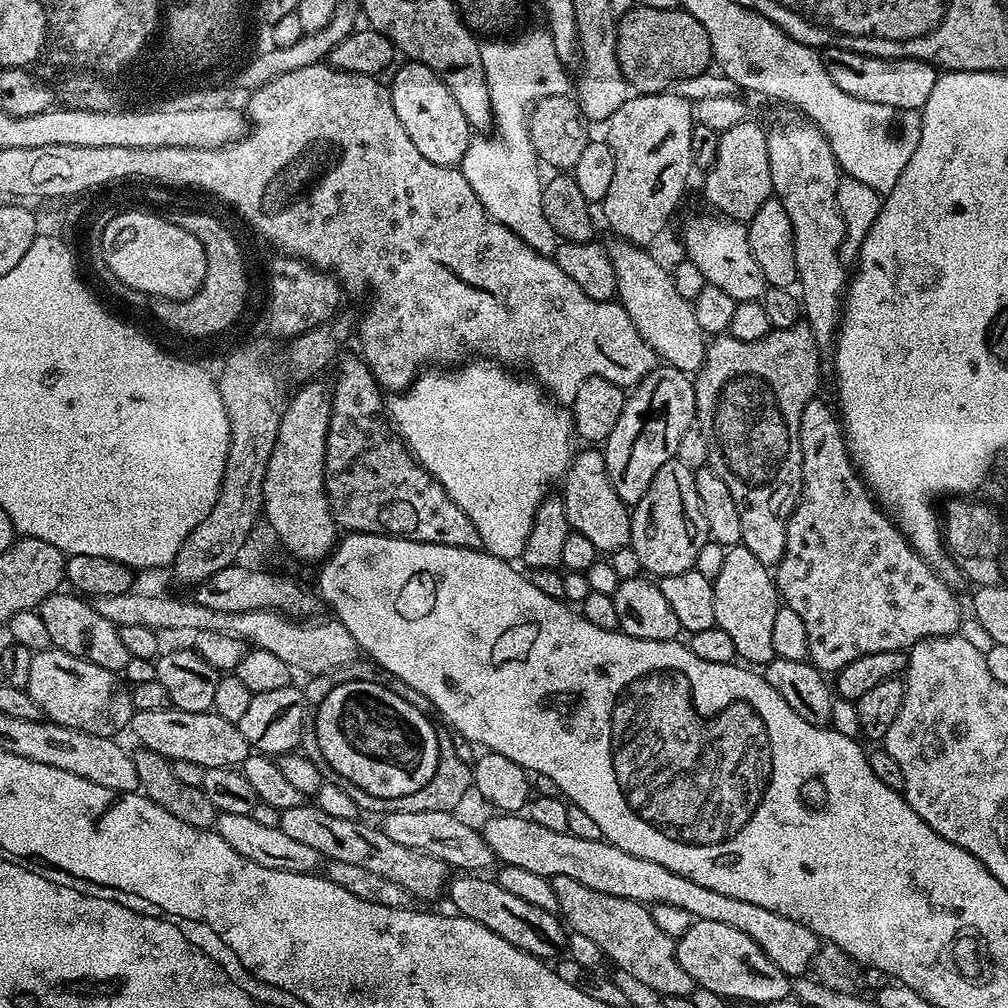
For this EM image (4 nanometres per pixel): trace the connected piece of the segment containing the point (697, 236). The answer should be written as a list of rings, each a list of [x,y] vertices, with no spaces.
[[[708,214],[712,216],[696,216],[684,228],[684,248],[687,259],[692,260],[695,266],[701,270],[705,281],[718,290],[726,290],[730,298],[735,300],[760,300],[766,287],[762,278],[762,270],[758,262],[754,262],[754,254],[750,254],[750,242],[748,241],[748,229],[739,220],[730,220],[727,216]]]

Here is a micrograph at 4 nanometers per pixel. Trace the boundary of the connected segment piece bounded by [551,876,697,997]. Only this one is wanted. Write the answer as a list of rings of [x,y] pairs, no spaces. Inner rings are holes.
[[[565,876],[551,877],[554,895],[558,898],[559,915],[563,923],[572,932],[583,934],[600,947],[601,953],[613,960],[616,968],[626,970],[626,974],[634,974],[650,990],[660,996],[682,995],[691,997],[697,986],[682,970],[676,957],[676,940],[658,927],[651,911],[645,905],[614,898],[614,894],[602,894],[598,890],[590,890],[590,886],[582,886],[582,882],[574,882],[574,878]]]

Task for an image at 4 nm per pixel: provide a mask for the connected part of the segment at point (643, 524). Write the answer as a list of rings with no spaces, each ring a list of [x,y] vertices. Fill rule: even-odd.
[[[673,458],[654,474],[650,490],[631,509],[632,542],[630,547],[638,554],[641,569],[649,577],[659,578],[670,574],[691,572],[696,567],[698,550],[710,539],[706,526],[706,514],[702,514],[702,502],[698,502],[696,474],[682,461]]]

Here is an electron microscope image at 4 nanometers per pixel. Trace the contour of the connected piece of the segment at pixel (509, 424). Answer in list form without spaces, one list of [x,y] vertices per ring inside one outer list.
[[[476,358],[468,363],[455,367],[453,370],[421,371],[420,375],[413,380],[411,386],[405,388],[399,394],[393,395],[392,400],[387,401],[386,416],[394,429],[395,435],[403,440],[405,448],[412,453],[413,458],[444,487],[446,494],[454,503],[462,506],[466,518],[470,518],[470,522],[474,522],[474,530],[478,530],[478,538],[482,538],[484,543],[483,551],[498,557],[500,560],[516,562],[524,555],[524,547],[530,538],[530,530],[534,526],[534,514],[549,491],[548,483],[551,480],[559,481],[568,471],[568,465],[572,463],[574,455],[574,447],[572,448],[572,440],[574,441],[572,414],[567,407],[561,406],[551,399],[548,393],[531,378],[519,380],[518,377],[511,376],[508,373],[511,371],[507,367],[501,366],[488,358]]]

